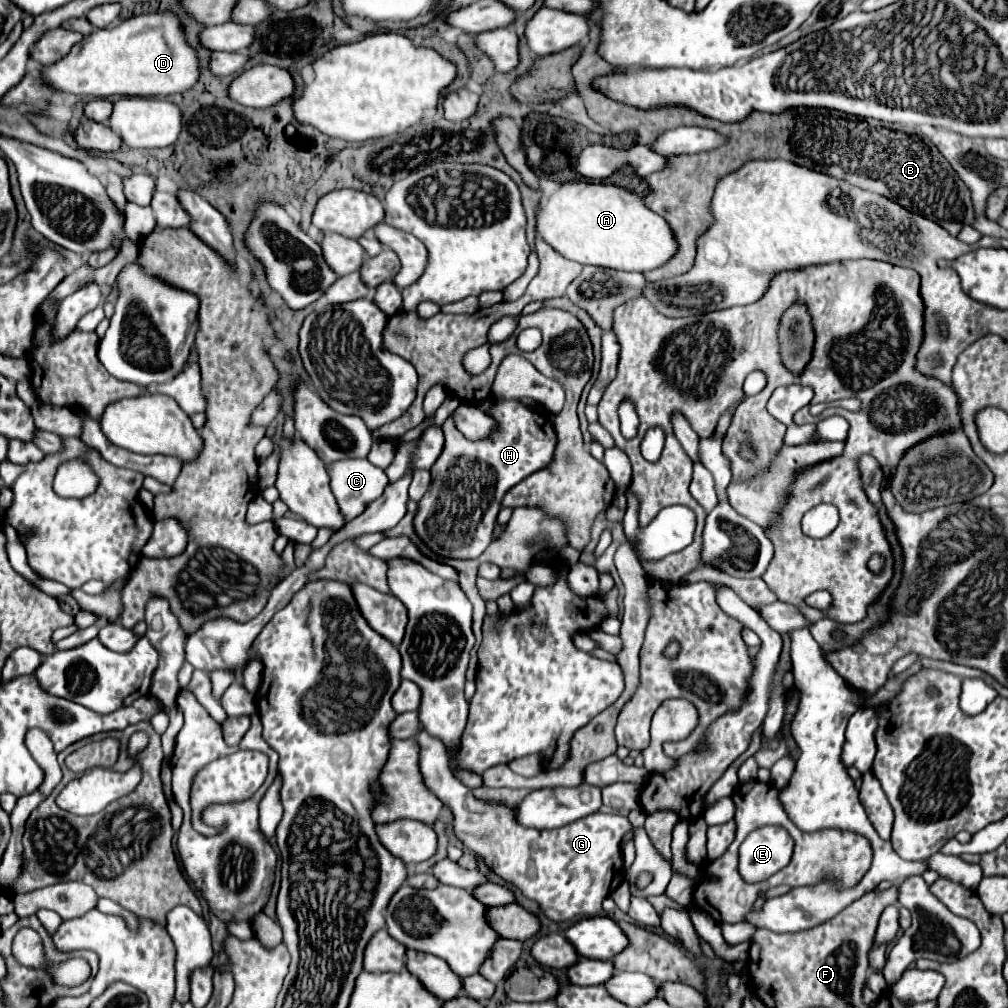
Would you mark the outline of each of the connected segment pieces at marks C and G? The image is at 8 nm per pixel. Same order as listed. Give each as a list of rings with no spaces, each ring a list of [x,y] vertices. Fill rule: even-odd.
[[[344,459],[332,463],[330,479],[332,493],[348,521],[362,515],[388,485],[384,469],[374,467],[368,459]]]
[[[422,731],[418,743],[424,783],[452,809],[454,833],[472,853],[482,857],[502,879],[514,883],[526,897],[538,901],[552,921],[570,921],[580,915],[596,917],[602,913],[602,901],[610,895],[610,881],[612,891],[624,881],[620,841],[632,829],[626,817],[594,813],[592,819],[578,819],[550,831],[526,829],[516,821],[514,809],[474,799],[472,791],[450,773],[446,749],[438,739]]]

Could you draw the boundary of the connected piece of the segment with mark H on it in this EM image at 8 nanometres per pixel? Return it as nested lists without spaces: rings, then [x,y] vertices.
[[[498,401],[490,415],[502,427],[486,441],[468,441],[448,417],[442,425],[446,445],[432,467],[432,483],[418,503],[414,529],[440,557],[474,559],[492,543],[492,529],[504,493],[528,475],[552,463],[556,431],[550,419],[528,409],[520,401]]]

